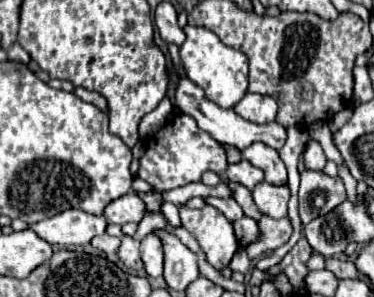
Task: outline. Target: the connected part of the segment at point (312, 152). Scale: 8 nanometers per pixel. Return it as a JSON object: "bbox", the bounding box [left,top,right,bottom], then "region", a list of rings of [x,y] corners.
{"bbox":[303,141,327,169],"region":[[[317,141],[309,143],[309,147],[303,153],[303,159],[305,159],[307,169],[323,169],[325,163],[327,163],[325,153],[323,153],[323,149],[321,149],[321,145]]]}

